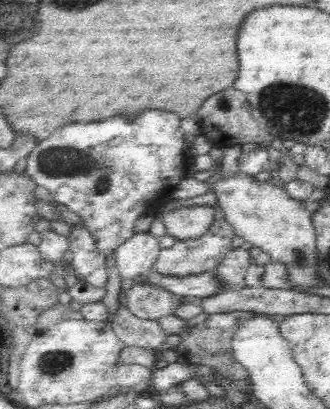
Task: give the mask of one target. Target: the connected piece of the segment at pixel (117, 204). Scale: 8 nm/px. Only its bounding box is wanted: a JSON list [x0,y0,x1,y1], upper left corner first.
[25,110,189,260]

